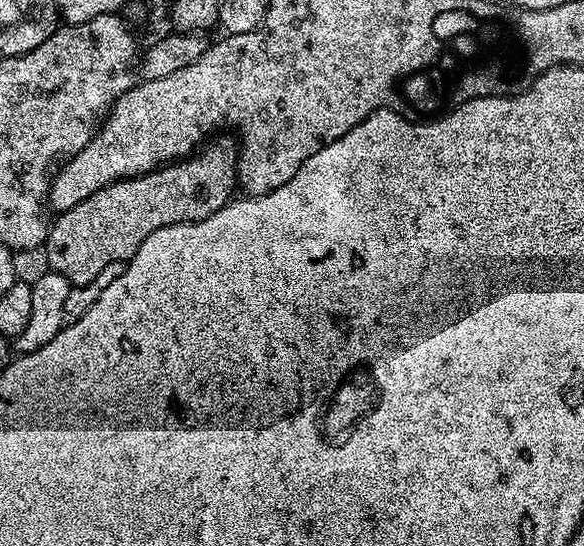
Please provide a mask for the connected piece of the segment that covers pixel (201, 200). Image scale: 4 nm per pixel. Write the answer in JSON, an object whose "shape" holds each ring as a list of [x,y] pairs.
{"shape":[[[216,136],[192,156],[163,165],[152,173],[115,181],[77,203],[77,207],[62,210],[47,234],[46,268],[65,275],[73,287],[84,285],[97,279],[109,263],[130,261],[137,247],[160,227],[209,219],[209,215],[224,209],[232,200],[231,192],[237,189],[235,164],[239,161],[238,144],[227,137],[230,136]]]}

